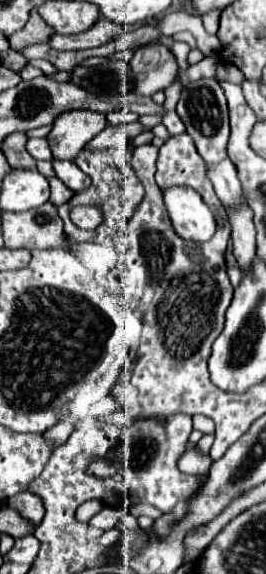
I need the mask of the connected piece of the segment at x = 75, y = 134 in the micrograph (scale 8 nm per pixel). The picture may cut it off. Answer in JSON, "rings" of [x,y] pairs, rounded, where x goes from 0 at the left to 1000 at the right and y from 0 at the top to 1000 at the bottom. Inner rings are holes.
{"rings":[[[256,193],[211,204],[180,232],[180,253],[211,277],[278,280],[316,253],[398,221],[391,197],[361,193]]]}

